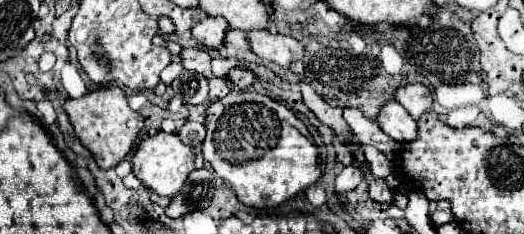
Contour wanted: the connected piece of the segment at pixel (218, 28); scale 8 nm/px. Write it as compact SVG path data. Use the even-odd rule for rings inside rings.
M205 17L193 25L191 33L199 45L207 49L219 49L225 41L227 29L229 25L223 21L223 17Z

